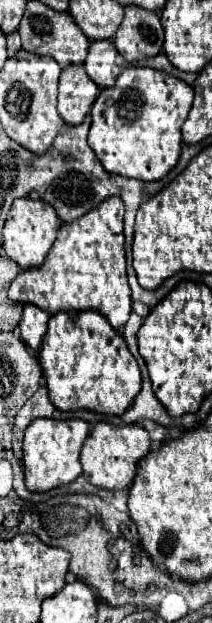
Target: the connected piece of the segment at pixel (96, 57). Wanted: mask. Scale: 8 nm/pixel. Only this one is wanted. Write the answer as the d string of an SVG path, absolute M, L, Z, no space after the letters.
M110 39L92 41L88 49L88 57L84 61L84 69L90 79L100 87L112 87L114 79L120 75L118 51Z

